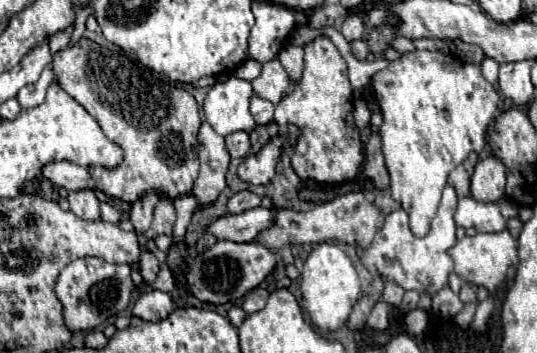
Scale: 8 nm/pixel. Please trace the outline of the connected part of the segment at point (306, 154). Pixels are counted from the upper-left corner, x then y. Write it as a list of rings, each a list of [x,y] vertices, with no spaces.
[[[315,38],[305,46],[305,70],[295,84],[295,88],[281,98],[281,102],[275,106],[275,118],[277,124],[295,124],[301,128],[301,138],[295,146],[293,154],[293,168],[301,180],[315,180],[321,184],[342,184],[354,180],[359,173],[359,166],[363,164],[363,146],[359,138],[359,130],[353,122],[353,94],[351,84],[347,78],[347,62],[339,54],[339,50],[333,46],[329,38]]]

